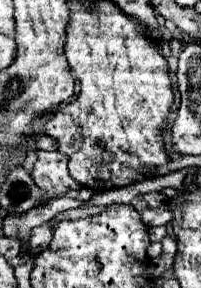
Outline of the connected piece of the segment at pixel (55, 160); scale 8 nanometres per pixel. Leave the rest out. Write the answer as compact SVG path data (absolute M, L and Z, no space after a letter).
M38 150L38 162L32 170L32 178L34 178L36 186L42 188L42 192L44 192L44 196L40 198L40 204L56 200L56 198L64 196L68 190L82 188L70 176L68 158L60 152Z

